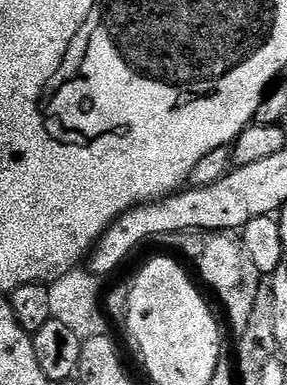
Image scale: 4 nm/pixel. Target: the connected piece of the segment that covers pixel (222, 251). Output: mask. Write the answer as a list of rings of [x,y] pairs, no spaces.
[[[184,230],[180,233],[159,235],[156,241],[158,245],[180,249],[190,260],[195,261],[201,277],[214,289],[228,311],[233,334],[243,335],[248,329],[252,313],[256,311],[255,302],[262,286],[262,276],[239,238],[229,231]]]

